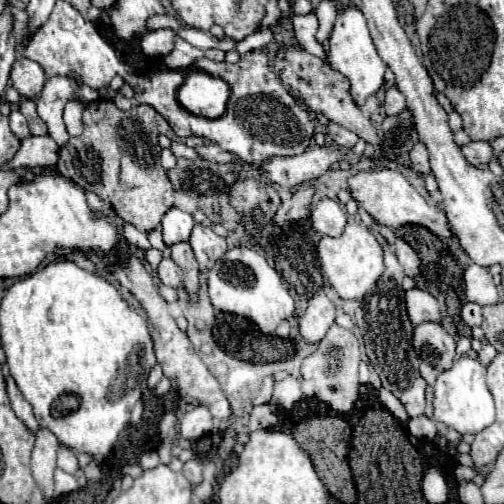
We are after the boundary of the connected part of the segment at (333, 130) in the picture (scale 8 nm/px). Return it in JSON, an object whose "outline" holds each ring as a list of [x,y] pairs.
{"outline":[[[329,123],[327,135],[329,135],[337,145],[347,147],[347,149],[351,149],[351,147],[359,141],[359,137],[357,137],[353,131],[349,131],[349,129],[345,129],[345,127],[337,125],[337,123]]]}

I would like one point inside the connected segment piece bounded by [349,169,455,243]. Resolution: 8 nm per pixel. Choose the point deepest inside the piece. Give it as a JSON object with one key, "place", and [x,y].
{"place":[387,196]}

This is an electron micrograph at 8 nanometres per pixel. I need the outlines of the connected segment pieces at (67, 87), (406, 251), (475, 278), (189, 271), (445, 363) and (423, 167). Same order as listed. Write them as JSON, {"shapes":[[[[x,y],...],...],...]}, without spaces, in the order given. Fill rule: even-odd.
{"shapes":[[[[51,77],[45,81],[41,95],[37,97],[37,113],[47,123],[51,139],[62,148],[70,136],[63,122],[63,107],[69,99],[81,97],[79,91],[73,89],[67,77]]],[[[397,239],[395,241],[395,245],[393,245],[393,249],[395,249],[395,255],[397,255],[397,259],[399,259],[399,263],[403,265],[403,269],[405,269],[405,273],[409,275],[409,277],[415,277],[417,273],[419,273],[419,255],[411,249],[411,245],[409,243],[405,243],[403,239]]],[[[469,265],[465,269],[465,293],[467,301],[479,303],[479,305],[493,305],[499,301],[499,289],[493,283],[493,277],[487,267],[483,265]]],[[[175,243],[171,247],[171,259],[179,265],[183,271],[183,289],[189,293],[191,301],[197,301],[197,291],[199,291],[199,265],[195,261],[195,255],[189,247],[189,243]]],[[[423,321],[413,329],[413,349],[419,355],[421,377],[433,385],[435,377],[449,369],[455,359],[455,341],[441,323]]],[[[417,143],[411,153],[409,153],[409,159],[411,159],[411,167],[421,173],[421,175],[427,175],[431,173],[431,167],[429,167],[429,151],[425,149],[423,143]]]]}

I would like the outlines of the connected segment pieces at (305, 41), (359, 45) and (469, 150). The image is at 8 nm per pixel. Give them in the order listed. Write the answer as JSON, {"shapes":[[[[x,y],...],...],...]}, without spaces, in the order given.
{"shapes":[[[[309,13],[309,15],[291,15],[291,23],[293,23],[295,37],[297,37],[299,45],[305,51],[325,59],[325,51],[323,51],[321,43],[317,43],[317,39],[315,39],[315,31],[317,31],[317,25],[319,25],[315,13]]],[[[357,7],[339,9],[329,41],[331,41],[329,63],[351,81],[351,95],[353,95],[355,103],[361,105],[371,93],[379,91],[379,87],[383,85],[383,73],[387,69],[387,65],[381,61],[381,57],[373,45],[373,39],[371,39],[363,13]]],[[[473,141],[469,145],[463,147],[463,155],[467,157],[467,161],[471,165],[483,165],[489,163],[493,157],[497,157],[497,153],[493,151],[493,147],[489,145],[489,141]]]]}

